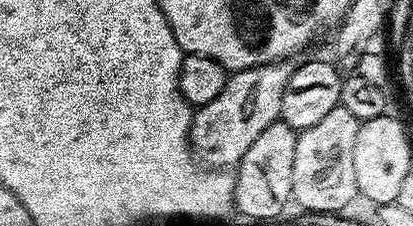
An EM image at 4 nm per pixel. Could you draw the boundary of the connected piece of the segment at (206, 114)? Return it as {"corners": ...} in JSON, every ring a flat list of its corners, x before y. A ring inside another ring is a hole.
{"corners":[[291,59,280,60,277,64,263,64,229,75,226,86,218,98,199,105,192,114,192,129,188,142,201,165,224,170,239,165,240,159,250,150,254,138,280,119,282,94,286,94,286,82,290,82,294,64]]}

